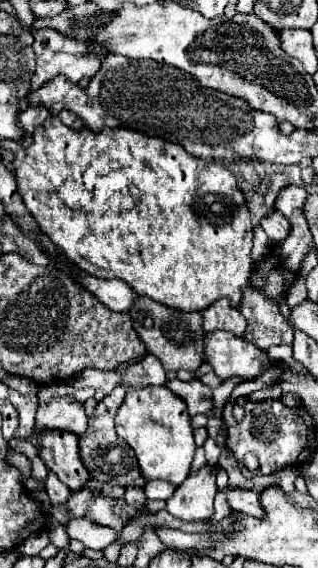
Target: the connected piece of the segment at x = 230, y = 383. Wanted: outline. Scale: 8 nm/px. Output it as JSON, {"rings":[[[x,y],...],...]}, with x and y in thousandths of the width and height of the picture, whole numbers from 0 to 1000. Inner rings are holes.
{"rings":[[[726,665],[726,669],[708,669],[689,683],[670,687],[670,718],[664,718],[664,725],[657,725],[657,736],[676,732],[676,722],[682,722],[682,718],[701,718],[701,711],[720,704],[733,683],[739,683],[752,673],[764,673],[764,669],[758,669],[758,665]]]}

